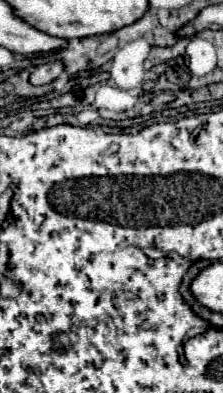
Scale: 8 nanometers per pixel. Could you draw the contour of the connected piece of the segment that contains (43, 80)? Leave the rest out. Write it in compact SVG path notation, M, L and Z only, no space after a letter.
M49 62L49 64L43 64L43 66L37 66L31 76L29 76L29 84L33 86L43 86L43 84L49 84L53 80L57 80L63 72L63 64L61 62Z

